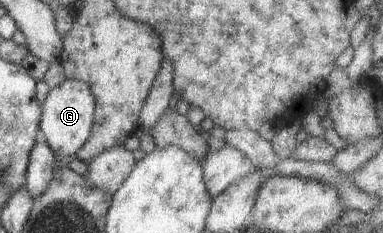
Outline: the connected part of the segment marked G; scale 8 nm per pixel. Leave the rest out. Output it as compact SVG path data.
M66 79L60 86L49 90L41 106L40 127L48 147L61 159L67 156L76 157L92 133L96 102L90 88L84 82Z

